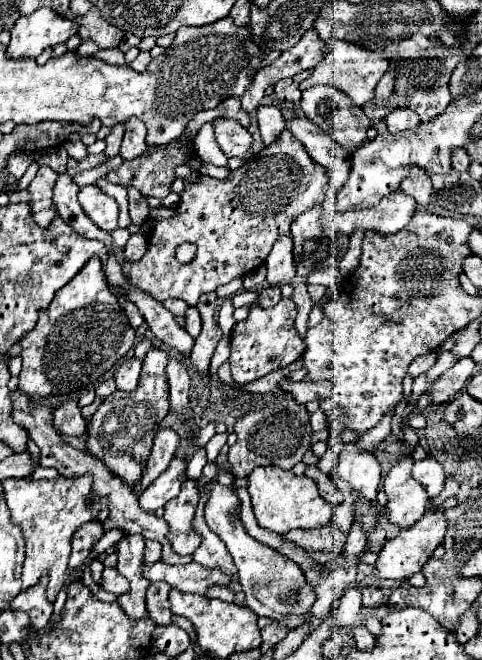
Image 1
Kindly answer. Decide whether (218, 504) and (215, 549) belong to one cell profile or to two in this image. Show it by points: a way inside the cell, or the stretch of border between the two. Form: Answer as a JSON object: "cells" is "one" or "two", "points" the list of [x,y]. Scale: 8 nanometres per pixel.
{"cells":"two","points":[[206,496],[204,521],[207,521],[207,526],[225,543],[229,554],[233,557],[238,581],[245,593],[245,605]]}

